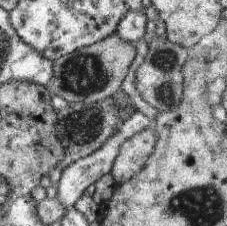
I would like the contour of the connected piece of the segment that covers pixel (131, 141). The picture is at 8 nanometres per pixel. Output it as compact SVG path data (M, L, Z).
M152 126L126 139L119 149L109 172L116 186L138 174L156 146L156 135Z

